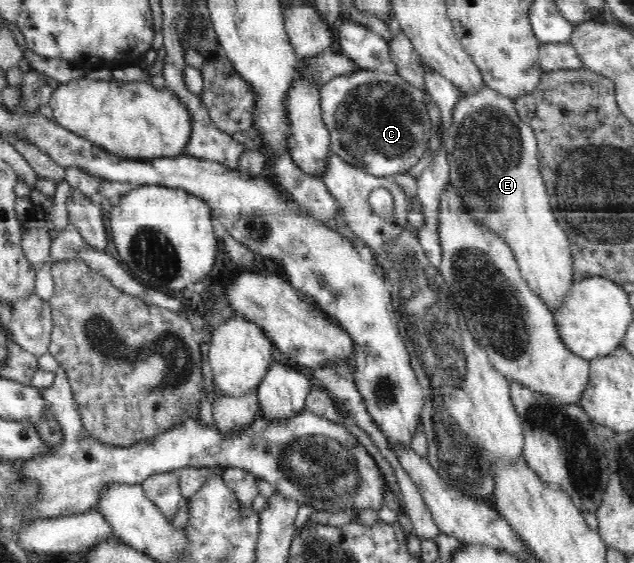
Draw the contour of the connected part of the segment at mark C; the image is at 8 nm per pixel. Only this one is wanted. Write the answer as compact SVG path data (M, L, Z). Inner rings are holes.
M362 69L351 75L331 78L321 86L320 109L323 122L329 129L331 152L367 174L384 178L408 172L418 163L426 152L431 126L435 121L435 113L429 106L425 92L413 87L395 71L387 73L383 70Z

